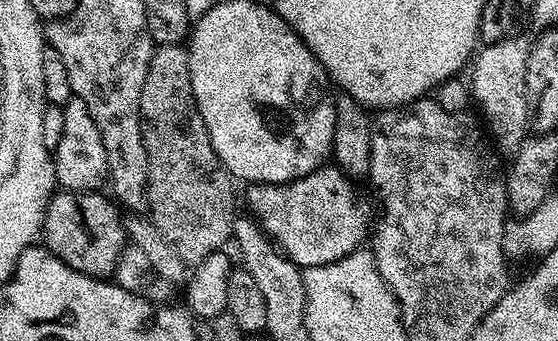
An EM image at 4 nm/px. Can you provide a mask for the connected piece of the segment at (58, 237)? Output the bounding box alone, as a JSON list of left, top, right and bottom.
[41,190,129,278]

